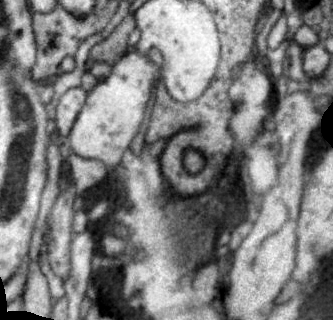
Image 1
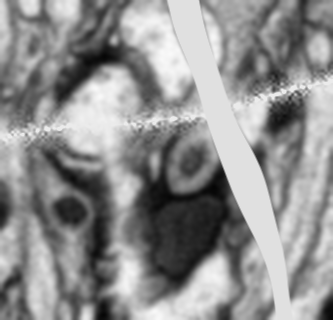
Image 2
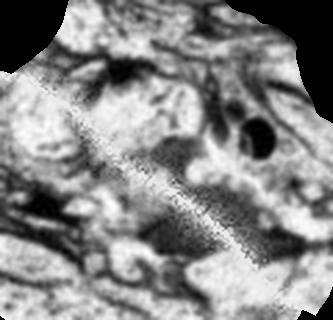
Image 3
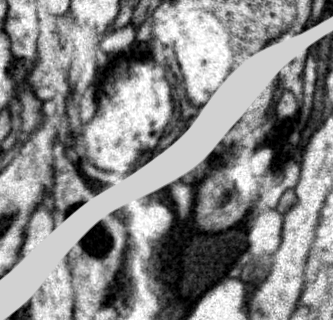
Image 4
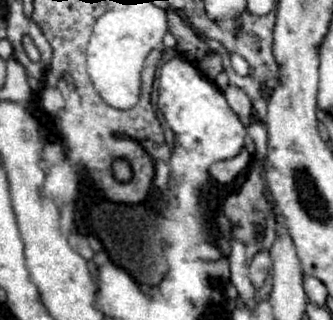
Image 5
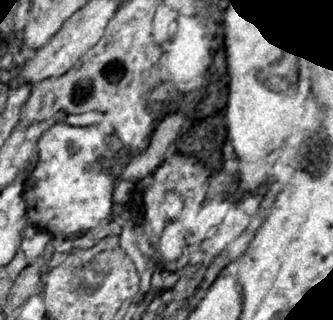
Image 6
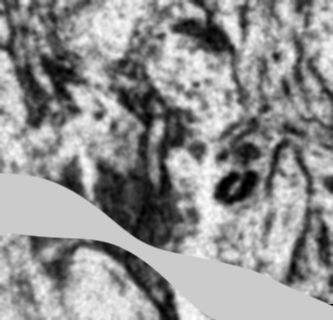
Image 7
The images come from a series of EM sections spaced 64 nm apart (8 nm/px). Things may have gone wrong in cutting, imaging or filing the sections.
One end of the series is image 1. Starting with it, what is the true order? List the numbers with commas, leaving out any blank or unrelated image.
1, 5, 2, 4, 3, 7, 6

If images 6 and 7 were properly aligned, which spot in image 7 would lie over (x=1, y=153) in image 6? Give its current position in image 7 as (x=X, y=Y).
(x=268, y=58)

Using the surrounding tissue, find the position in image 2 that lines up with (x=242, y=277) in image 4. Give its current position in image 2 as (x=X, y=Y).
(x=228, y=243)

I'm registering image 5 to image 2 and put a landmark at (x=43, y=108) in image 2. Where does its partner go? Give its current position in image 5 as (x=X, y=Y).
(x=239, y=100)

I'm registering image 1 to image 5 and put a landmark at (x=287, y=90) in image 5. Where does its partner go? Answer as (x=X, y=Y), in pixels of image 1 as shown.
(x=23, y=92)

